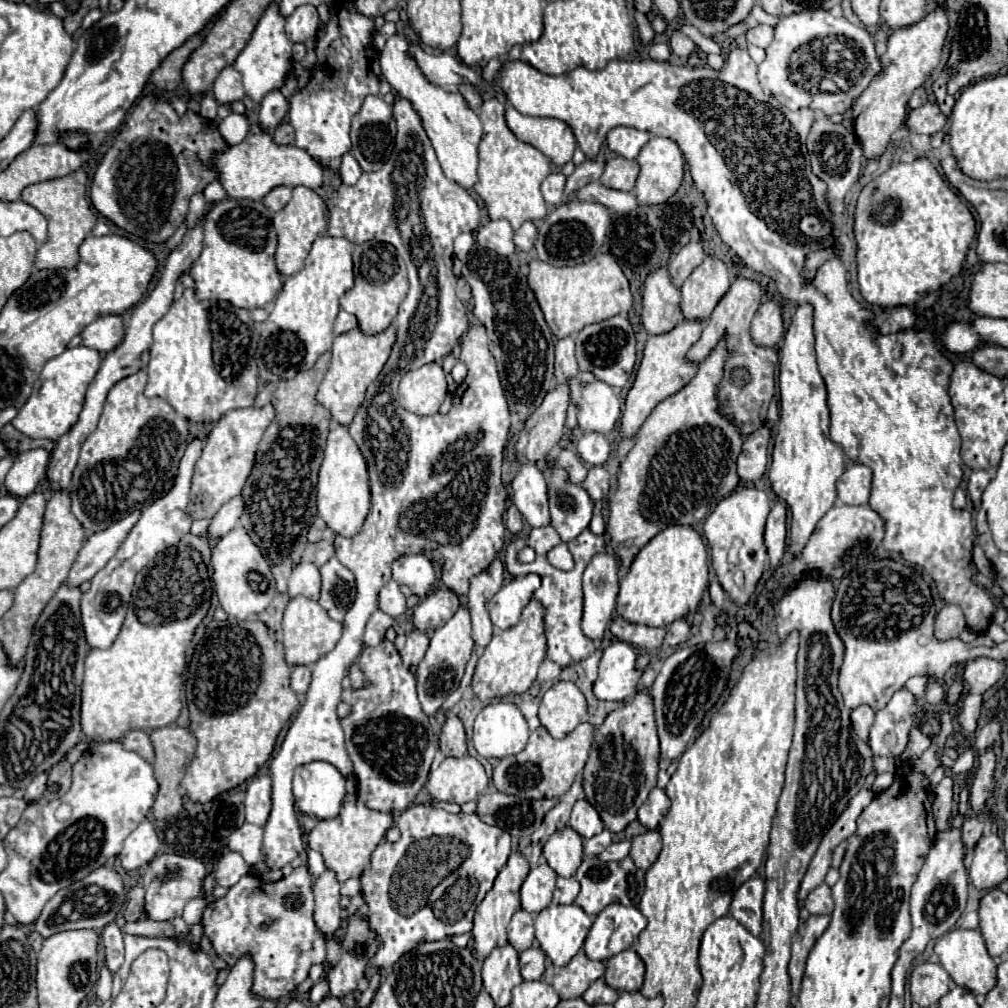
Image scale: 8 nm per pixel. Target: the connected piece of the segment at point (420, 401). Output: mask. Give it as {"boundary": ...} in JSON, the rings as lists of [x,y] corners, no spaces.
{"boundary":[[[427,363],[405,373],[399,383],[399,405],[415,415],[435,415],[447,395],[445,373],[441,365]]]}

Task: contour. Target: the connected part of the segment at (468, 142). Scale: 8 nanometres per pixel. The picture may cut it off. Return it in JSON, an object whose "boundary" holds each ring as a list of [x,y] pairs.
{"boundary":[[[399,33],[393,35],[387,41],[383,53],[379,55],[381,71],[383,71],[385,79],[389,81],[389,85],[401,97],[409,99],[413,103],[413,107],[417,109],[417,113],[421,115],[423,127],[433,143],[433,149],[439,157],[439,163],[441,163],[445,177],[455,181],[463,189],[473,191],[475,181],[477,181],[477,143],[483,135],[479,115],[467,107],[467,103],[463,101],[463,97],[459,93],[451,93],[451,91],[445,91],[441,87],[431,85],[425,79],[425,75],[417,69],[415,61],[409,57],[407,49],[409,49],[409,39],[399,35]]]}

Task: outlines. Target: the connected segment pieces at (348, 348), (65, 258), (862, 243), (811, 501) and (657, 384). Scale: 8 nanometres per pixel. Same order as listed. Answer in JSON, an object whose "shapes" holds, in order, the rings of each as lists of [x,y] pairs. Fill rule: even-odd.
{"shapes":[[[[389,325],[383,333],[377,333],[377,335],[365,335],[357,327],[357,329],[351,329],[351,331],[333,339],[331,367],[319,387],[317,401],[331,411],[331,415],[337,423],[349,425],[353,421],[355,411],[363,403],[367,385],[379,377],[383,365],[387,363],[387,359],[391,355],[391,347],[395,343],[395,337],[397,337],[397,329],[395,329],[395,325]]],[[[83,169],[59,179],[35,183],[23,189],[21,201],[39,209],[49,221],[49,239],[39,247],[35,267],[37,269],[73,269],[79,263],[79,245],[91,235],[97,223],[97,215],[87,201],[87,173]]],[[[919,157],[913,163],[893,163],[889,171],[869,181],[855,205],[855,241],[857,241],[857,279],[869,305],[877,307],[913,307],[925,295],[939,291],[961,273],[967,249],[975,239],[975,219],[959,195],[945,183],[929,159]]],[[[803,303],[797,307],[791,327],[785,333],[779,361],[779,399],[781,421],[773,447],[769,479],[773,491],[791,509],[791,553],[799,555],[809,541],[817,521],[833,507],[837,493],[835,481],[845,471],[845,455],[841,445],[829,437],[829,409],[825,383],[815,371],[815,337],[813,337],[813,307]]],[[[685,319],[679,325],[675,325],[675,329],[661,333],[661,335],[651,335],[647,339],[635,383],[625,399],[625,411],[621,417],[623,437],[633,437],[639,431],[639,427],[645,423],[649,413],[655,409],[657,403],[661,403],[669,395],[677,393],[681,387],[685,387],[693,379],[693,375],[697,373],[697,363],[687,361],[687,351],[699,339],[701,331],[703,331],[701,321],[687,321]]]]}

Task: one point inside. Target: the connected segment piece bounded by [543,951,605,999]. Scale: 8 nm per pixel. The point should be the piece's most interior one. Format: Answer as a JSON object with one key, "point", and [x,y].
{"point":[571,980]}

